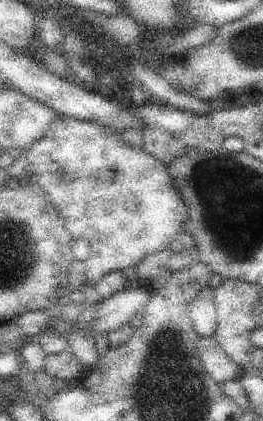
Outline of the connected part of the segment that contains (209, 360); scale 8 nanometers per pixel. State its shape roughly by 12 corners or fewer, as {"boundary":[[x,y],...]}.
{"boundary":[[213,338],[195,342],[203,370],[219,386],[237,380],[241,368]]}

